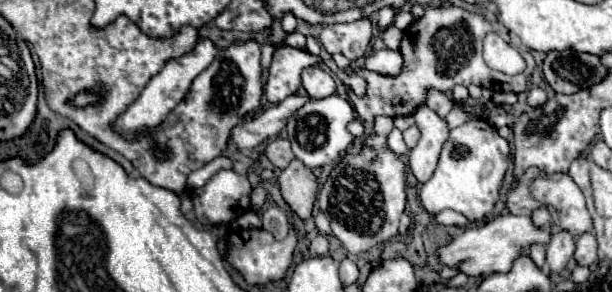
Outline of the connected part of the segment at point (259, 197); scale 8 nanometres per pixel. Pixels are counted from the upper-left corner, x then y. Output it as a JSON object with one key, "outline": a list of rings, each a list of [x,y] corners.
{"outline":[[[258,183],[258,185],[254,187],[251,193],[252,209],[256,209],[256,211],[260,211],[266,199],[267,199],[267,192],[263,188],[262,183]]]}

